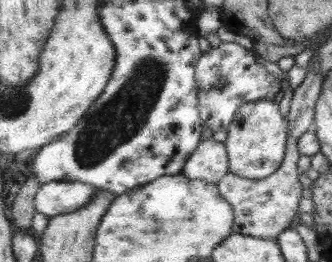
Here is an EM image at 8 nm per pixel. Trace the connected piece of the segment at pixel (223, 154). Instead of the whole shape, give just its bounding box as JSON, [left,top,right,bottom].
[182,137,232,183]

